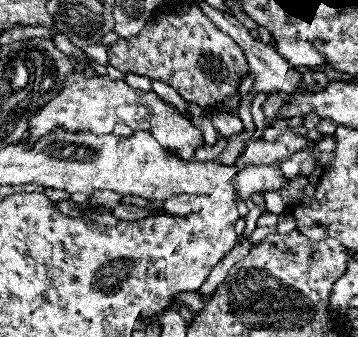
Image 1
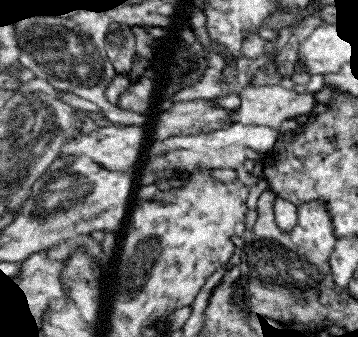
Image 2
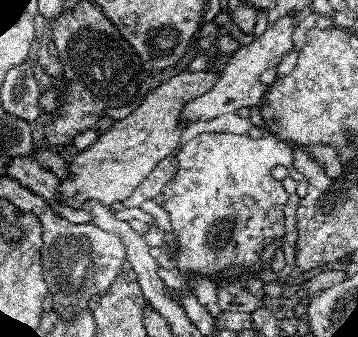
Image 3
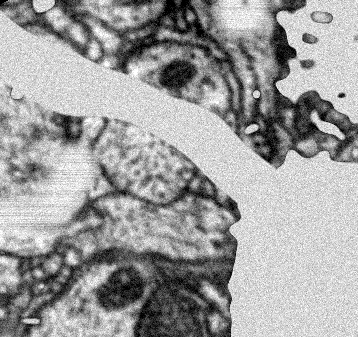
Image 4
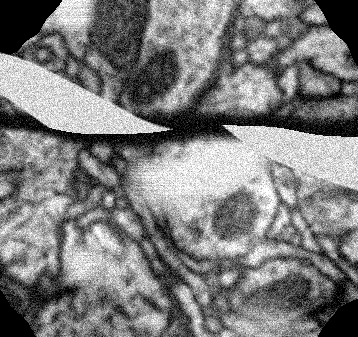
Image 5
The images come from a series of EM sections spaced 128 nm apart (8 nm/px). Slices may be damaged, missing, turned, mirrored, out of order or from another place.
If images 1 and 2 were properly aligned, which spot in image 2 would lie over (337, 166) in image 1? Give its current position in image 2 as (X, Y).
(318, 111)

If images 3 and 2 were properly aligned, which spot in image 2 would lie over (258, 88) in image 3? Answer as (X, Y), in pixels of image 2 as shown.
(278, 127)

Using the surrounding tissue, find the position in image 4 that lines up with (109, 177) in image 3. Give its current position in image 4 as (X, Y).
(221, 222)

